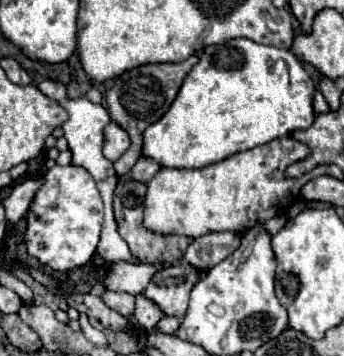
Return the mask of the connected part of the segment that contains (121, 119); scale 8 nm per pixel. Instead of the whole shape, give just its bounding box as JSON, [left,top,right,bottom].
[105,56,199,176]

